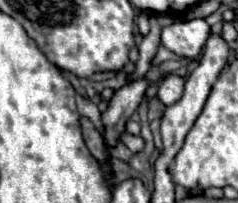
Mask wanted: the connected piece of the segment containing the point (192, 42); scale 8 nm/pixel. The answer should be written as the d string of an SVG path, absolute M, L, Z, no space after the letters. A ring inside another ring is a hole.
M202 18L174 22L162 28L162 44L168 50L172 50L176 56L196 58L202 52L208 34L210 34L210 26Z

